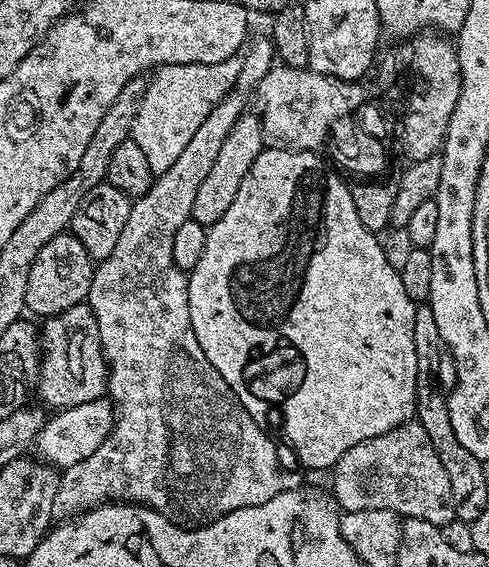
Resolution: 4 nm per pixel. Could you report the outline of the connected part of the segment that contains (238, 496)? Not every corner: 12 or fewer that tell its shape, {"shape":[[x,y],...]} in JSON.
{"shape":[[236,86],[133,202],[86,302],[120,399],[53,520],[139,503],[203,527],[301,486],[210,365],[174,232]]}

